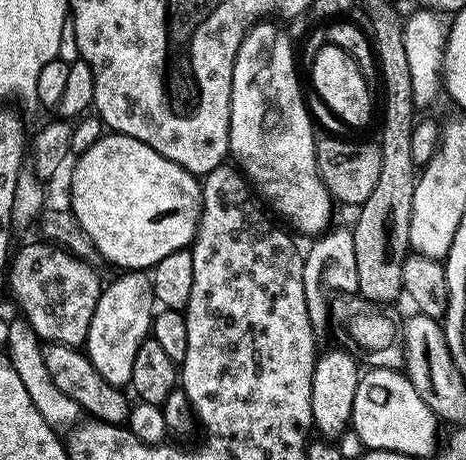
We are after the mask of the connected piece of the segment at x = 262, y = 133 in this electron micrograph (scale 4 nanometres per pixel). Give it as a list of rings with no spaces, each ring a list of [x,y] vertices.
[[[272,19],[257,21],[242,39],[238,55],[234,59],[228,152],[233,158],[236,156],[234,161],[240,172],[248,178],[255,192],[267,202],[273,214],[281,213],[297,234],[319,235],[333,224],[334,202],[332,194],[316,173],[318,137],[317,134],[312,134],[312,117],[304,106],[303,95],[300,94],[300,81],[296,78],[296,57],[292,54],[292,44],[294,41],[289,30],[279,29]]]

